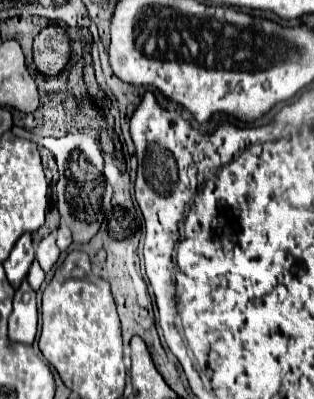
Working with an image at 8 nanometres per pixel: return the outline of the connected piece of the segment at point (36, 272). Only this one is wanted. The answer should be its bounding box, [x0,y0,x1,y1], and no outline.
[27,261,45,291]

